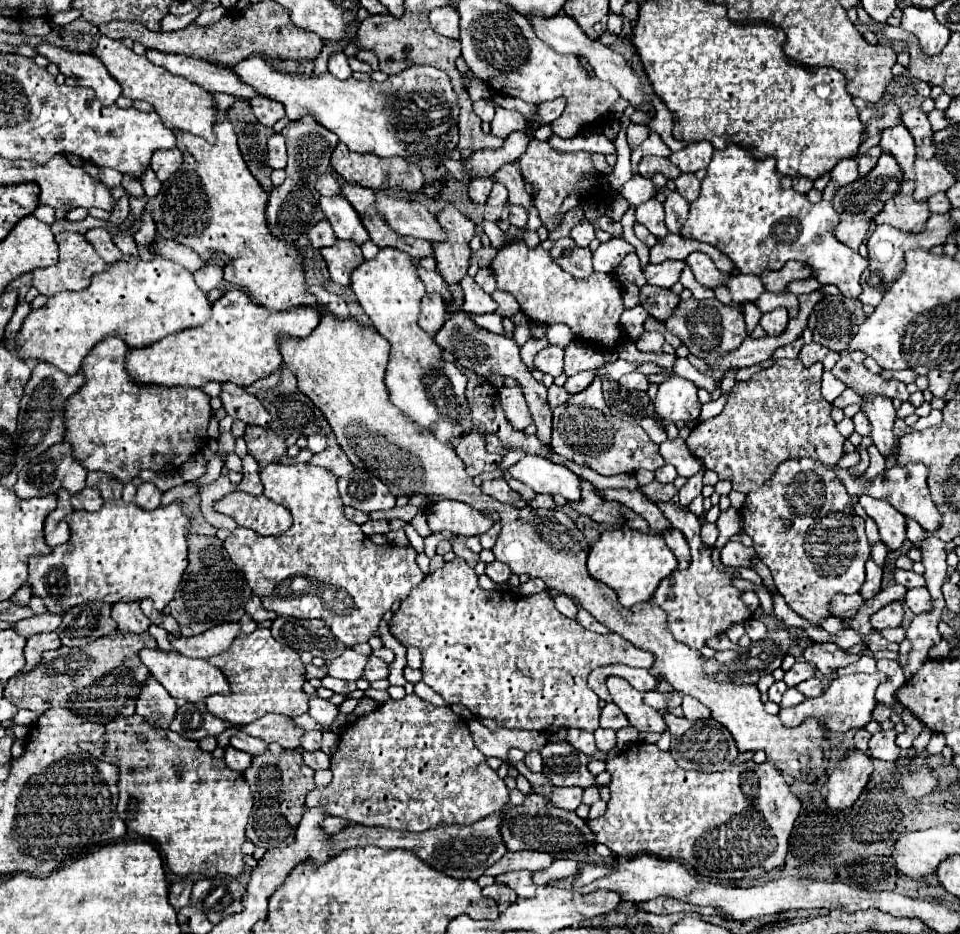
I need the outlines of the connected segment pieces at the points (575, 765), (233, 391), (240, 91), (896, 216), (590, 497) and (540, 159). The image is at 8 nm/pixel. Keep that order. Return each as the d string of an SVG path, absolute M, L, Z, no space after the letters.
M567 741L547 743L541 749L541 757L543 757L543 775L549 777L549 781L555 787L595 785L595 777L587 769L589 757L577 751Z
M223 383L221 389L221 401L225 411L233 417L239 419L247 425L259 425L259 427L269 427L271 415L265 411L261 401L249 393L245 393L243 387L233 385L233 383Z
M147 49L147 59L155 65L165 67L169 73L173 75L181 75L197 85L201 85L207 91L221 91L221 93L229 93L233 97L241 97L241 99L253 99L253 97L261 97L261 93L243 83L237 73L233 73L233 69L223 69L211 63L203 63L197 61L193 57L185 57L185 55L167 55L155 49Z
M895 195L883 207L883 211L873 219L875 225L891 225L903 233L921 233L925 221L929 219L927 203L913 201L911 195Z
M581 479L581 501L573 501L569 505L577 513L589 515L597 523L611 523L611 525L617 525L617 527L649 531L649 525L641 515L637 515L633 509L627 509L625 505L621 505L617 501L603 499L595 491L595 487L585 479Z
M535 137L529 141L527 151L517 159L517 163L523 173L525 183L529 183L537 189L537 193L533 195L533 205L539 211L539 217L547 231L555 231L561 225L561 221L563 221L561 205L571 195L571 191L589 175L597 175L593 161L591 161L591 153L587 153L587 151L559 153L559 151L551 149L547 141L539 141Z

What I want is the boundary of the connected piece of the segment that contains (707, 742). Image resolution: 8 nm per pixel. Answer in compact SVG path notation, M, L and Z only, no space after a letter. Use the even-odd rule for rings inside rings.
M663 713L663 717L665 717L669 733L673 735L669 751L671 751L673 759L679 763L679 767L695 769L695 771L711 771L711 769L723 769L737 759L739 751L733 741L733 735L721 723L717 723L713 719L689 721L685 717L675 717L669 713Z

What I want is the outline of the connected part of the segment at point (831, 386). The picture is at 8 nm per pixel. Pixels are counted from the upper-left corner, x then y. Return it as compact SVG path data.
M823 371L823 397L829 401L829 403L833 403L841 393L843 393L843 389L845 389L845 385L831 373L831 371Z

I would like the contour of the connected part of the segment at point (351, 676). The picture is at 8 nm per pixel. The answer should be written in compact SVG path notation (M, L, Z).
M345 649L339 657L335 657L327 663L327 673L331 677L337 677L337 679L357 681L363 675L365 663L367 663L365 655L359 655L353 649Z

